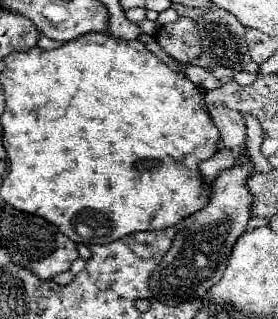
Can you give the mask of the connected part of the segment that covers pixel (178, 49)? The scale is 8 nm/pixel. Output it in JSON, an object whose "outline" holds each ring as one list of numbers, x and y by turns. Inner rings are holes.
{"outline":[[177,18,175,22,161,26,155,34,155,40,163,50,183,64,191,64,203,50,197,24,191,18]]}

